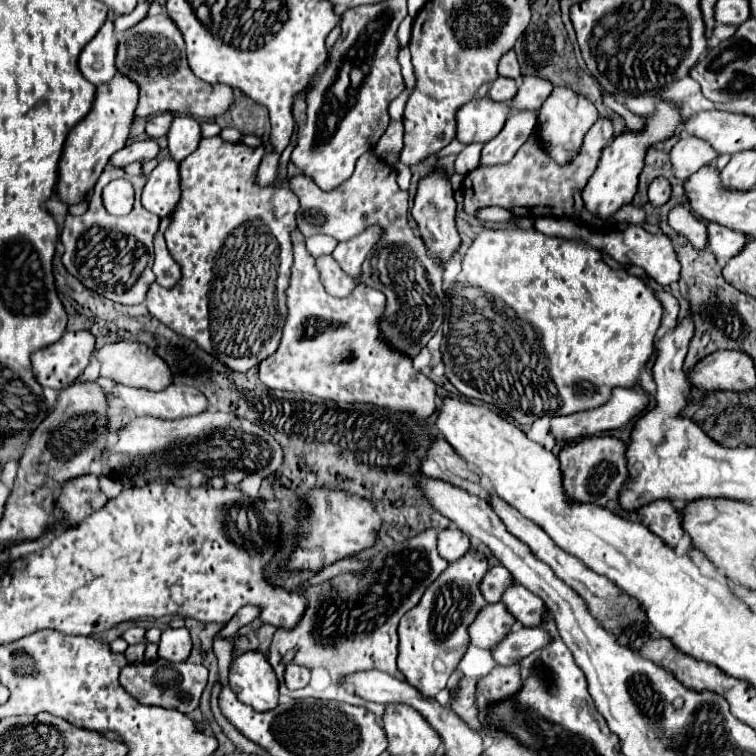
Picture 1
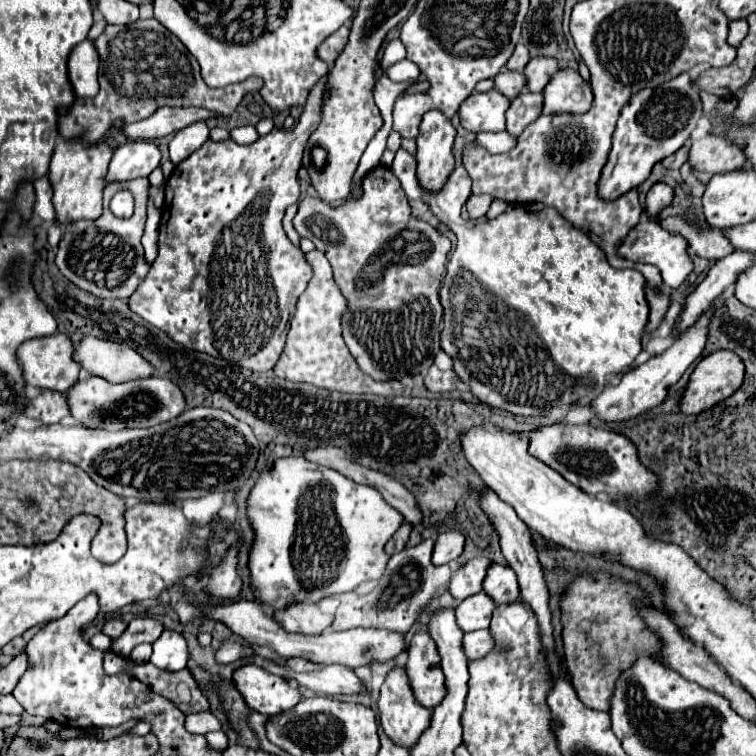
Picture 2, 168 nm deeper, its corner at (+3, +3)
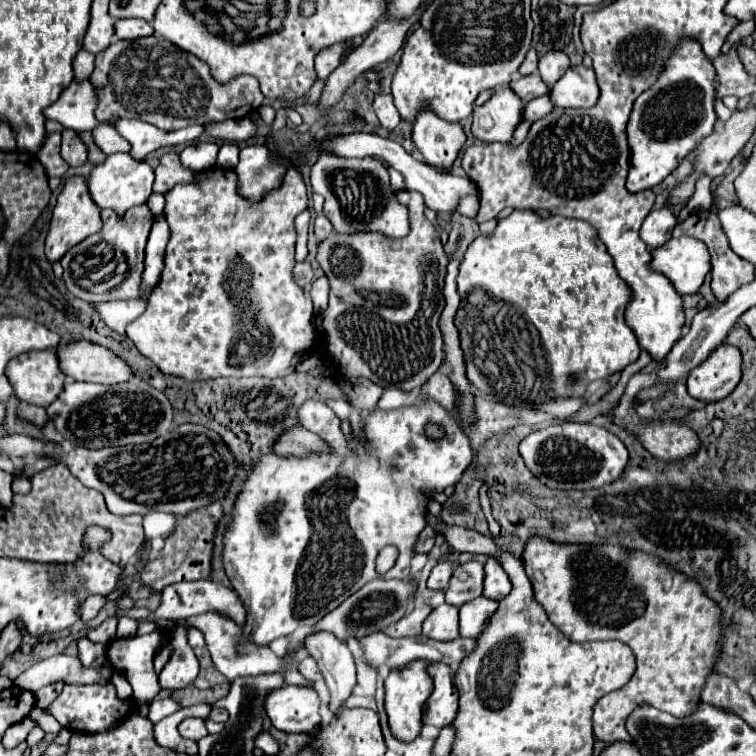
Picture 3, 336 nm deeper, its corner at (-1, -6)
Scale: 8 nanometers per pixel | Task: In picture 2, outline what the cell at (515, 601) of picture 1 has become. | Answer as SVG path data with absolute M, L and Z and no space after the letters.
M491 564L487 580L483 582L483 590L493 598L495 604L511 604L519 600L519 584L515 580L515 572L501 564Z

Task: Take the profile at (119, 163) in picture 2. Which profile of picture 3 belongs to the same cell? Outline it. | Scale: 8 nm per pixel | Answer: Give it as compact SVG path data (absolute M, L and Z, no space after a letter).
M129 153L109 155L105 163L95 165L87 177L87 189L99 209L111 209L117 215L125 215L127 209L147 203L153 185L153 169L145 161L133 159Z

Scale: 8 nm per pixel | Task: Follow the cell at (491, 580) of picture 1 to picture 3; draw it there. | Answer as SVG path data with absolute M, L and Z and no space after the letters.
M469 561L453 571L447 589L447 603L461 607L463 603L479 597L483 593L483 565L479 561Z

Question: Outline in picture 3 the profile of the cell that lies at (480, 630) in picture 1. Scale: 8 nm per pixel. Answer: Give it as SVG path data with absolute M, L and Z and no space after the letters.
M477 597L459 609L459 635L475 639L483 627L487 625L489 617L495 613L497 603L487 597Z

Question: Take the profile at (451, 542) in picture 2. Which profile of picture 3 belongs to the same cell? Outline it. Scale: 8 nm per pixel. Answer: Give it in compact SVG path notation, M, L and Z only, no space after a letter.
M439 561L439 563L433 567L433 571L431 571L429 579L427 579L427 587L433 589L433 591L435 591L435 589L447 589L449 579L451 579L451 573L453 573L451 563L449 563L449 561Z

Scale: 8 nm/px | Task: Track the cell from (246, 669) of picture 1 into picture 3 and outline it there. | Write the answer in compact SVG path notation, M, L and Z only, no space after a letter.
M285 685L267 695L267 715L275 729L285 733L317 733L321 727L319 693L311 687Z

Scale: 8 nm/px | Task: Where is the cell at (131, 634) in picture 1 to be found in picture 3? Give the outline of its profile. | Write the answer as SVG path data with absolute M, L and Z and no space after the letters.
M109 617L99 627L89 629L87 639L93 643L107 645L107 643L111 643L111 639L115 639L115 629L117 629L117 617Z

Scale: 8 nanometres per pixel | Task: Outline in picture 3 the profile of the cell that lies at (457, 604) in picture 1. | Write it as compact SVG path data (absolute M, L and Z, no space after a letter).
M431 665L429 669L435 689L425 703L423 723L433 727L447 727L457 717L457 703L459 703L459 689L453 681L453 671L447 665Z

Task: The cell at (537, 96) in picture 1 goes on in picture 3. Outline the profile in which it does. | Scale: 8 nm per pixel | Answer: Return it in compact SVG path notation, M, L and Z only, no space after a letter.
M549 51L543 59L539 59L539 75L549 87L555 85L567 69L569 69L569 57L563 51Z

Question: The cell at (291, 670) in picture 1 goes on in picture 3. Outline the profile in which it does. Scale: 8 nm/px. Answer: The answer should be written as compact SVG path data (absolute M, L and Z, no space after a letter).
M305 657L301 663L299 663L299 673L305 677L305 679L309 679L309 681L313 681L313 683L317 683L317 681L321 681L323 679L323 675L321 675L321 671L319 671L319 665L317 665L317 661L313 659L313 657Z

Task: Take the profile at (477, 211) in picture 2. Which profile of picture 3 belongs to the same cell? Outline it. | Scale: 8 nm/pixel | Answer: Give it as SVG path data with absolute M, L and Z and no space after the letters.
M465 195L465 197L461 197L457 213L465 215L469 219L475 219L477 211L479 211L479 199L477 199L477 195Z

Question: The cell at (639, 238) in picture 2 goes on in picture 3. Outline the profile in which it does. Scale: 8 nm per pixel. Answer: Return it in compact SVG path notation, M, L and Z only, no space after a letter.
M679 237L667 241L663 249L651 251L651 267L675 285L677 293L697 293L711 271L711 255L705 243L693 237Z

